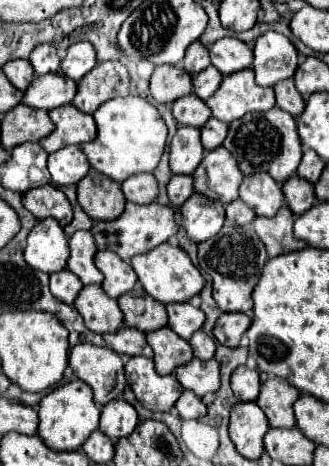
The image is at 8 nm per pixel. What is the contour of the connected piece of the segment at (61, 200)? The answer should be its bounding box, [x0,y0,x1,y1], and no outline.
[22,185,72,227]

